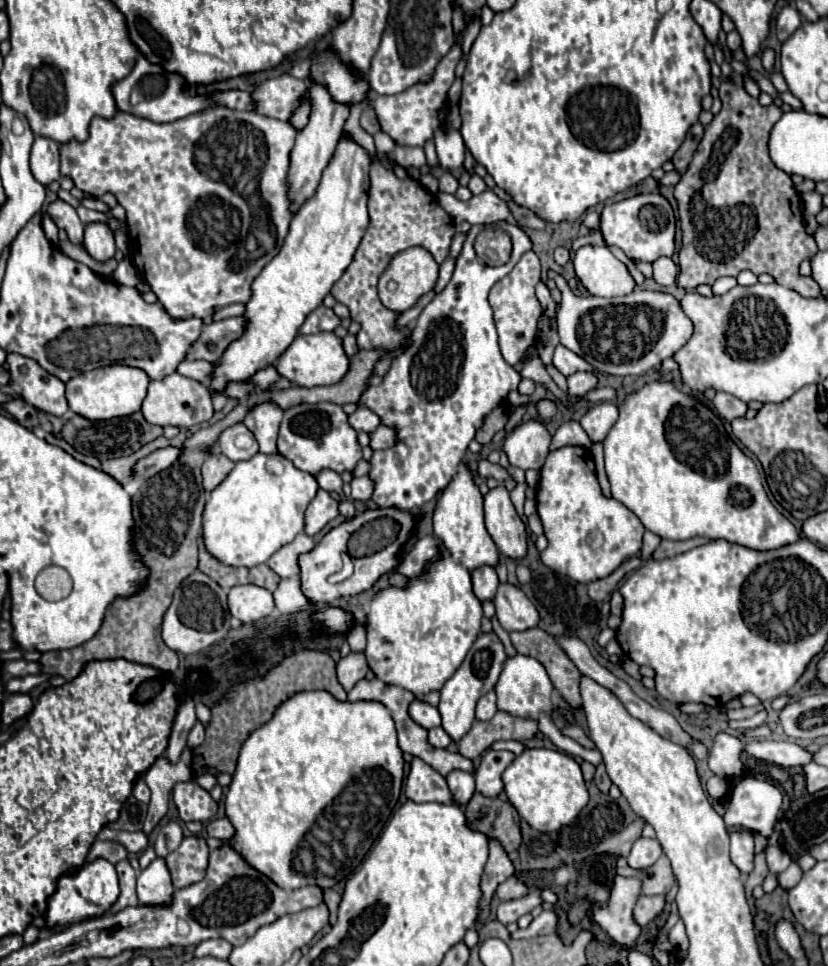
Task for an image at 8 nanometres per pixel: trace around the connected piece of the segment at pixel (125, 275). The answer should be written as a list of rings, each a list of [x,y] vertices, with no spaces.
[[[122,258],[118,262],[118,268],[112,272],[112,278],[118,284],[126,284],[126,286],[136,286],[140,280],[140,272],[138,268],[134,268],[134,262],[130,258]]]

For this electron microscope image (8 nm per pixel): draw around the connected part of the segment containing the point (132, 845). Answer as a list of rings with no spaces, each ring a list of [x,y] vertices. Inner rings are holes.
[[[102,828],[98,838],[100,840],[108,840],[108,842],[118,842],[132,854],[140,854],[148,846],[148,838],[146,838],[144,832],[124,832],[124,830]]]

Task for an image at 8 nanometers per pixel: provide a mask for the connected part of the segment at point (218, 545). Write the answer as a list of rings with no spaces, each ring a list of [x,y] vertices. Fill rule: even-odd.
[[[256,454],[250,460],[238,462],[234,470],[210,492],[202,512],[202,538],[204,548],[212,558],[224,566],[256,566],[266,562],[278,548],[290,544],[298,532],[304,530],[304,510],[316,496],[318,482],[312,474],[302,472],[280,454]]]

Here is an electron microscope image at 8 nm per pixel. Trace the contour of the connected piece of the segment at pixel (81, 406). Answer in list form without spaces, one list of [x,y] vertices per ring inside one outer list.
[[[120,364],[96,368],[94,372],[84,372],[74,380],[66,382],[66,400],[72,412],[88,420],[110,420],[120,416],[130,416],[140,410],[140,404],[146,396],[148,376],[138,368],[126,368]]]

